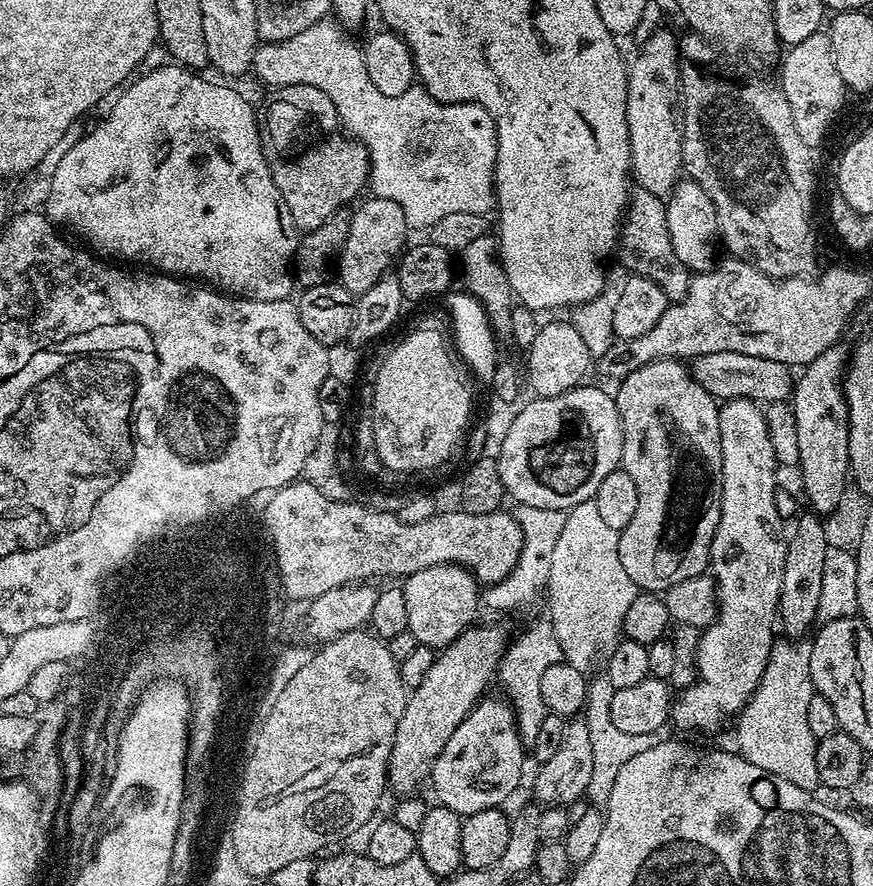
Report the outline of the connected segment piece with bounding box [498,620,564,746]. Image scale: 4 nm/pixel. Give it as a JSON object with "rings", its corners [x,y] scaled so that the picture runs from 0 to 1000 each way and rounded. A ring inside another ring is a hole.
{"rings":[[[623,700],[603,710],[588,726],[581,728],[570,755],[570,770],[580,777],[584,788],[584,797],[591,807],[591,817],[596,835],[603,842],[609,841],[616,828],[621,812],[628,807],[627,799],[621,792],[621,762],[629,752],[645,746],[644,731],[639,718],[635,713],[631,701]]]}

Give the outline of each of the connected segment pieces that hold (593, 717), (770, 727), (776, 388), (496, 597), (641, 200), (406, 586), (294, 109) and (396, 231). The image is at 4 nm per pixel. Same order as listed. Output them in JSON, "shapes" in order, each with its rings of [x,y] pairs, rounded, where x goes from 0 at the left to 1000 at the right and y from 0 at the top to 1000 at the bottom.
{"shapes":[[[[679,766],[674,773],[674,789],[669,797],[667,812],[671,815],[671,824],[676,824],[676,837],[680,854],[680,869],[676,872],[676,887],[674,888],[672,902],[678,902],[687,910],[695,909],[699,901],[699,892],[703,892],[703,881],[708,874],[726,851],[735,851],[735,847],[745,847],[754,835],[745,828],[716,828],[703,814],[699,812],[699,788],[703,778],[695,766]]],[[[890,721],[885,726],[871,773],[866,775],[864,783],[857,789],[857,795],[842,814],[847,852],[852,853],[855,860],[864,860],[864,865],[869,865],[884,876],[900,878],[900,883],[910,883],[910,887],[915,889],[935,892],[940,888],[935,854],[937,836],[932,828],[928,828],[928,819],[923,816],[923,801],[932,783],[928,738],[924,734],[915,736],[907,728],[911,726],[906,721],[897,721]]],[[[824,396],[796,403],[790,413],[800,433],[821,451],[829,454],[837,450],[855,450],[869,456],[896,453],[899,455],[911,438],[912,429],[904,412],[880,404],[866,404],[864,401]]],[[[595,570],[589,581],[600,604],[600,615],[591,635],[591,642],[583,648],[576,661],[559,661],[552,668],[552,682],[570,691],[591,691],[600,686],[614,672],[628,663],[630,652],[630,633],[635,630],[635,615],[644,604],[644,594],[648,594],[649,577],[621,571]]],[[[730,211],[723,218],[717,236],[717,247],[710,255],[708,289],[710,284],[710,293],[721,302],[719,307],[723,310],[738,312],[740,315],[747,316],[759,327],[765,341],[773,341],[786,336],[790,308],[786,300],[781,300],[781,296],[777,296],[777,287],[772,287],[772,273],[767,273],[767,255],[763,251],[764,236],[764,229],[757,222],[745,219],[739,212]]],[[[503,637],[464,651],[459,668],[465,677],[467,710],[480,727],[502,734],[535,710],[550,686],[550,659],[540,642],[523,637]]],[[[338,95],[310,100],[306,106],[308,108],[304,111],[302,119],[296,122],[300,174],[307,179],[314,210],[318,210],[323,228],[328,228],[336,257],[345,263],[362,260],[364,255],[369,255],[369,251],[373,251],[373,246],[399,233],[394,230],[402,231],[414,220],[411,217],[418,216],[424,188],[422,172],[409,159],[395,152],[383,124],[383,115],[378,115],[378,111],[373,111],[373,106],[364,102],[364,97]]],[[[427,220],[420,225],[414,225],[407,231],[408,239],[402,240],[401,260],[396,264],[396,273],[389,279],[387,297],[383,302],[384,310],[389,310],[386,312],[388,321],[404,332],[424,327],[424,323],[441,312],[448,304],[444,301],[448,298],[450,301],[451,295],[464,283],[463,270],[470,265],[465,244],[460,242],[460,233],[456,233],[456,228]]]]}

